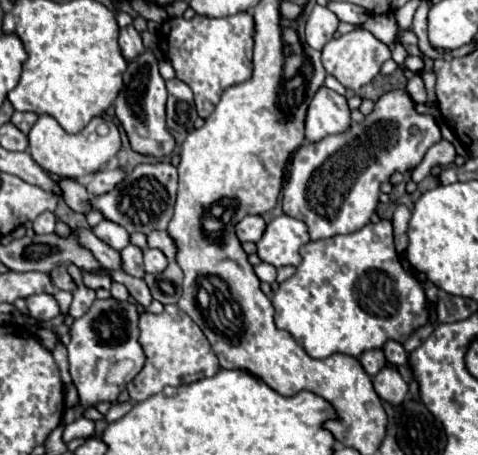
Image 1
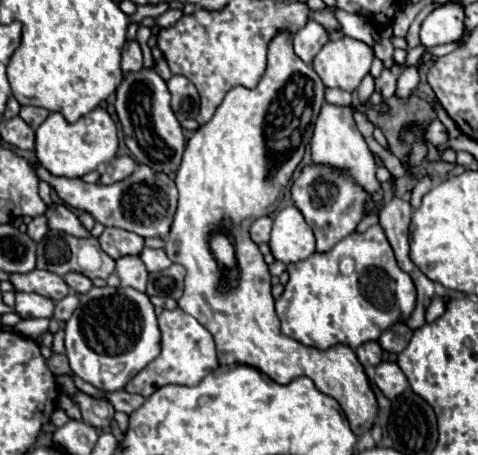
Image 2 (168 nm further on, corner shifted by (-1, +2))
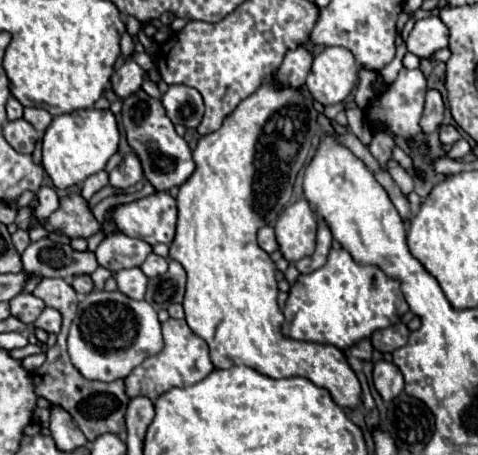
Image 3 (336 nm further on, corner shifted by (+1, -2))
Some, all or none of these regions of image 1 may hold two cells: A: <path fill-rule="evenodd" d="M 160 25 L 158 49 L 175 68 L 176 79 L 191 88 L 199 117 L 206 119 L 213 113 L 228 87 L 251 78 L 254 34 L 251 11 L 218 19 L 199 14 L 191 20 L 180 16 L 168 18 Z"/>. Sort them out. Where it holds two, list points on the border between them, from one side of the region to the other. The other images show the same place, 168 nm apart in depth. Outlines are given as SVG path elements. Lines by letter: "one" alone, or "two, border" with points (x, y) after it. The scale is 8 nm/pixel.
A: one

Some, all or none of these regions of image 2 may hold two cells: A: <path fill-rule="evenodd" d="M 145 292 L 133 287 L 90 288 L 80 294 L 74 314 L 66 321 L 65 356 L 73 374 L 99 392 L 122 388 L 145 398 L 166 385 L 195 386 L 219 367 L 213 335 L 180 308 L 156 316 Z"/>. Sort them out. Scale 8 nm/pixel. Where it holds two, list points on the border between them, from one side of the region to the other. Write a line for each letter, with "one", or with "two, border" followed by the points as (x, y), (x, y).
A: two, border (157, 316), (157, 325), (160, 332), (160, 351), (123, 388)

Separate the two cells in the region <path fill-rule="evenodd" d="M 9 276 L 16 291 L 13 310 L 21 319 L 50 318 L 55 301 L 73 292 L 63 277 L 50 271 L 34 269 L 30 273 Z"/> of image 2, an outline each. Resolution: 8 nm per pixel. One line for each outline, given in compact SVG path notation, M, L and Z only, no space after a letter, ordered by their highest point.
M34 269L30 273L9 276L16 292L38 293L52 301L60 301L73 292L63 277L50 271Z
M16 292L15 302L13 310L21 319L50 318L55 307L52 299L31 292Z

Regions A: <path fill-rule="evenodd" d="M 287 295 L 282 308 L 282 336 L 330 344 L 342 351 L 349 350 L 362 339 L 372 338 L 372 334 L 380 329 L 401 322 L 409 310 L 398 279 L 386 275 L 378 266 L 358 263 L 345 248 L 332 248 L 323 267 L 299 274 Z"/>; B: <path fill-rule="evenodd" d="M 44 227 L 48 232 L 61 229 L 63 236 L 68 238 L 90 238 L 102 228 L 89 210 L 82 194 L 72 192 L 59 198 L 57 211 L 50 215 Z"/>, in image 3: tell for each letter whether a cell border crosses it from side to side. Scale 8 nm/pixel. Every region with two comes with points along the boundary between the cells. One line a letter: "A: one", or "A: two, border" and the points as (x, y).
A: one
B: one

